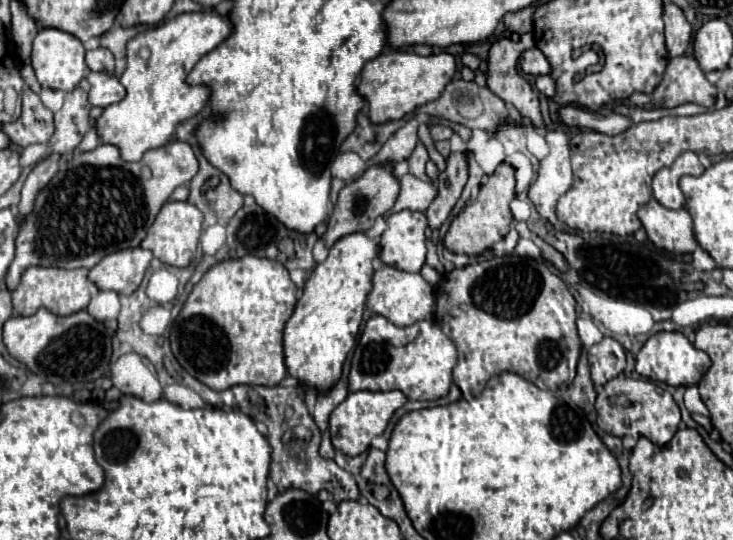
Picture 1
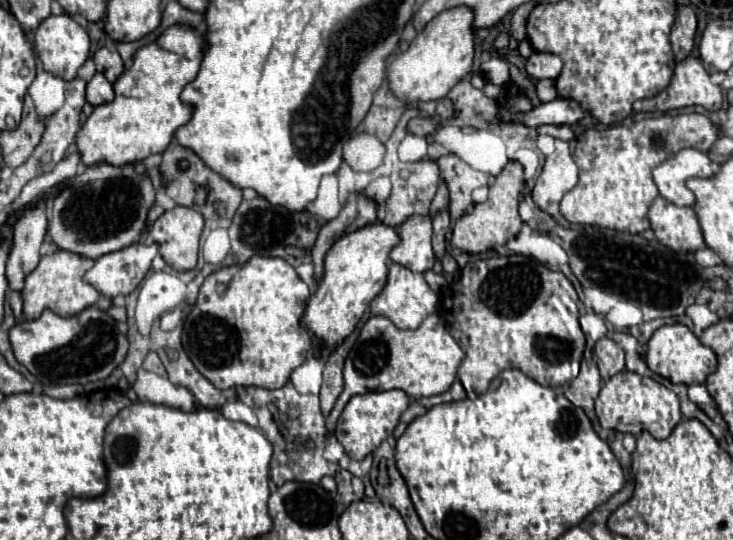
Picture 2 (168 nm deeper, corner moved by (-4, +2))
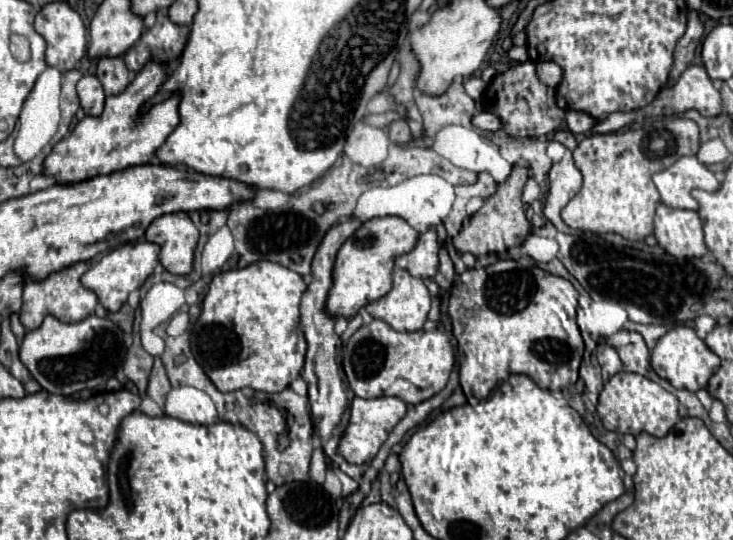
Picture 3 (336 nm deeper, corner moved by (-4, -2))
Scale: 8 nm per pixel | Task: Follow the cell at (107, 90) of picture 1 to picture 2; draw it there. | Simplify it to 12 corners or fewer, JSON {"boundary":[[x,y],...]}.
{"boundary":[[95,74],[87,82],[87,102],[93,106],[115,98],[113,84]]}

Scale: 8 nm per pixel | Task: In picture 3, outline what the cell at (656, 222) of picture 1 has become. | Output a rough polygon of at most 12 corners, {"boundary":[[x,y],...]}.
{"boundary":[[657,206],[655,238],[675,258],[707,252],[697,212]]}

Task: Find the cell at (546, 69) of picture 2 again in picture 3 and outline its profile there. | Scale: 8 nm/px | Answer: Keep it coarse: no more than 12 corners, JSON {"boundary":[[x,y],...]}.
{"boundary":[[537,62],[537,76],[557,88],[563,70],[555,62]]}

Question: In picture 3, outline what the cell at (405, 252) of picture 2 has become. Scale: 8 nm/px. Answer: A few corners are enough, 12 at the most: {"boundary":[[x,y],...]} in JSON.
{"boundary":[[435,230],[419,236],[415,248],[395,258],[395,266],[419,278],[439,268]]}

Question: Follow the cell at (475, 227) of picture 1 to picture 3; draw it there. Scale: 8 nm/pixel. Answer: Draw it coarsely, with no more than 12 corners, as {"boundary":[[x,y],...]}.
{"boundary":[[515,166],[453,238],[473,256],[521,246],[531,232]]}

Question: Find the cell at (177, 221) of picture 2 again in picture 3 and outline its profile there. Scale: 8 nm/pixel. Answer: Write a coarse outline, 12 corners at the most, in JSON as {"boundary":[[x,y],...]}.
{"boundary":[[185,212],[155,218],[145,240],[171,274],[193,270],[199,230]]}

